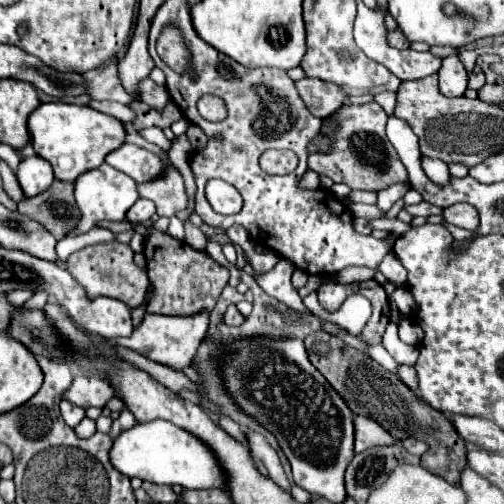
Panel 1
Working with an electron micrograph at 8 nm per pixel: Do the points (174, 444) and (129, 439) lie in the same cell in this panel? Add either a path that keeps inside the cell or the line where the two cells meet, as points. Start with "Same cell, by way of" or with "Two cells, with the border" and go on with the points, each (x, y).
Same cell, by way of (152, 440)

